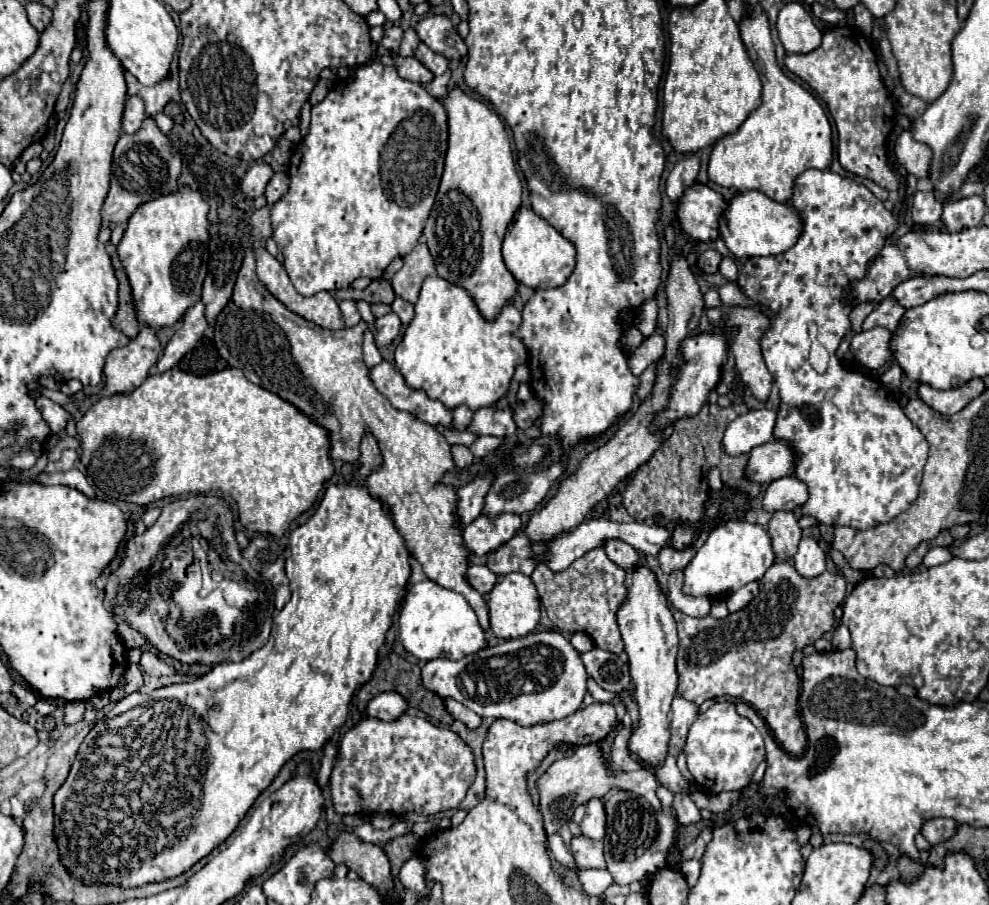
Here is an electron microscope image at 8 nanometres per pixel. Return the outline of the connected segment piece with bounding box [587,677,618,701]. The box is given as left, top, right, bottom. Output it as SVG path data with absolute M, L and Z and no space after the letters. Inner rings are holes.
M588 677L587 680L587 690L590 691L590 695L592 695L596 701L610 701L610 699L618 697L618 695L612 695L612 693L604 691L591 677Z

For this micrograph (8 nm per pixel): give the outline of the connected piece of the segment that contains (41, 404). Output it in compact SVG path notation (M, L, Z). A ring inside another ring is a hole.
M40 397L40 399L36 399L36 405L38 405L38 409L40 409L44 421L50 425L52 433L58 433L58 431L66 429L66 423L72 419L70 413L68 413L62 405L50 401L48 397Z

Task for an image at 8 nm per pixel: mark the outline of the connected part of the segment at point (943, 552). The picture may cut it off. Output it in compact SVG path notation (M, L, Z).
M932 547L924 557L924 565L926 567L936 567L936 565L942 565L942 563L946 563L950 559L952 559L952 555L950 555L950 551L946 547Z

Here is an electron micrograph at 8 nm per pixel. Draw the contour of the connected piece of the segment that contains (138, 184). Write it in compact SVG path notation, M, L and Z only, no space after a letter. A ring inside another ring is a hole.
M146 117L136 133L122 133L112 161L110 193L102 207L102 219L126 225L136 207L156 197L178 191L178 177L182 173L182 157L170 145L170 139L156 127L154 117Z

